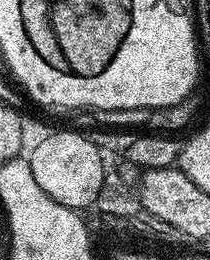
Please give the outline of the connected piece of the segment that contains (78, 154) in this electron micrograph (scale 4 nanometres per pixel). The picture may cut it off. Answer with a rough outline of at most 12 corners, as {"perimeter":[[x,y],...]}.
{"perimeter":[[72,130],[27,155],[38,188],[77,212],[95,203],[106,166]]}

